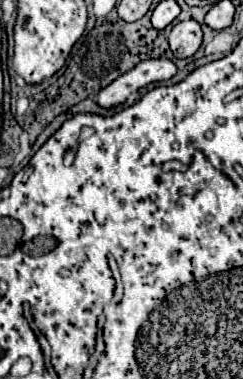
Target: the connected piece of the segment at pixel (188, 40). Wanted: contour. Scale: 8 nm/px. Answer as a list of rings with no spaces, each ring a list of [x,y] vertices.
[[[193,19],[187,21],[179,21],[177,25],[173,25],[171,33],[169,33],[169,45],[175,57],[183,59],[183,57],[191,57],[195,55],[195,51],[201,47],[201,25]]]

